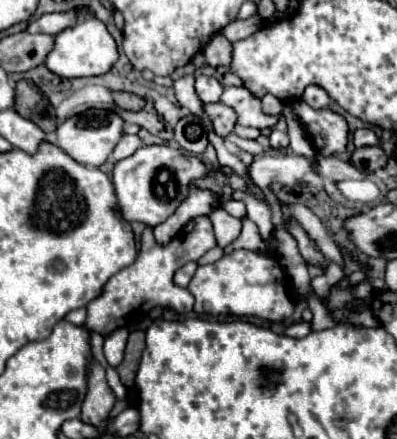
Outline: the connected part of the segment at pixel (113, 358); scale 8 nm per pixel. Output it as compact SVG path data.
M126 328L114 330L110 336L106 336L104 356L106 356L106 362L108 362L112 368L116 368L116 366L120 364L120 354L124 354L126 338L128 338L128 330L126 330Z

